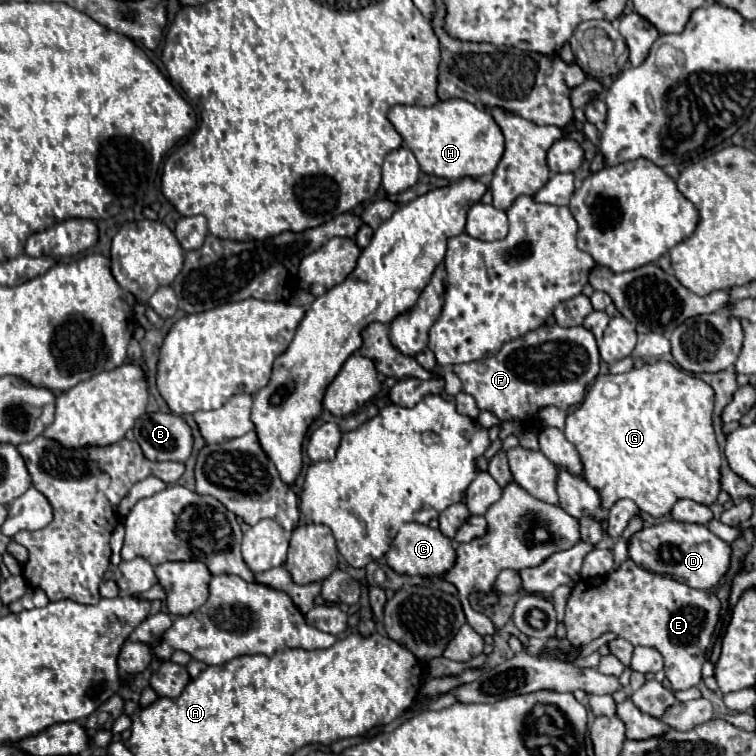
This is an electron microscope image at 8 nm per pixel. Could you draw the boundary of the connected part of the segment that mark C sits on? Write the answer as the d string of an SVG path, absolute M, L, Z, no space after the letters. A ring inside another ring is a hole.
M410 522L398 530L398 536L392 540L392 546L386 554L386 562L394 572L406 576L444 576L456 562L454 540L426 524Z

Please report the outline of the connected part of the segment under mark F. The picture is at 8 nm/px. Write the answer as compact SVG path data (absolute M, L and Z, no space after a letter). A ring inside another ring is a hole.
M544 324L508 344L490 358L456 364L454 374L460 378L464 392L474 396L480 410L492 412L498 420L518 420L528 424L540 408L556 406L566 410L584 400L586 386L600 372L600 354L596 340L584 326L562 328Z

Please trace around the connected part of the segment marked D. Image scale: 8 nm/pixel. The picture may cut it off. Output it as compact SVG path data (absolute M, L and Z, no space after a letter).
M676 520L660 522L636 532L628 542L628 554L644 570L672 576L674 580L684 582L696 590L714 588L730 564L730 544L714 536L702 524L686 524Z

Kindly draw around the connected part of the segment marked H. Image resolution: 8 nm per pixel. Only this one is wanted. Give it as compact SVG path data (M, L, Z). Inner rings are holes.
M452 98L438 100L434 106L392 106L388 120L402 136L406 146L420 162L420 170L448 180L464 176L482 178L492 174L504 152L504 136L486 110L478 110L474 104Z

